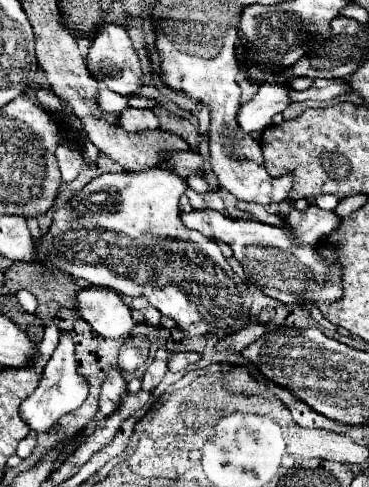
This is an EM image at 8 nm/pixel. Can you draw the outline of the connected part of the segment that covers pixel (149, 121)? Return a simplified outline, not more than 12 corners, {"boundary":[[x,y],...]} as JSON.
{"boundary":[[127,107],[119,125],[127,131],[157,129],[151,109]]}

